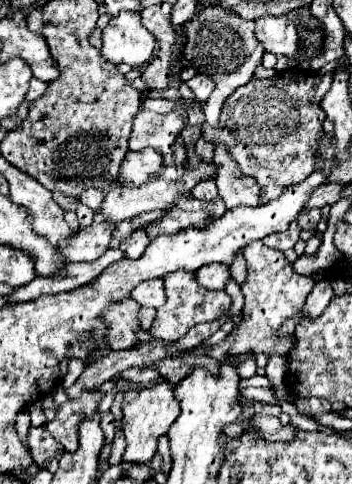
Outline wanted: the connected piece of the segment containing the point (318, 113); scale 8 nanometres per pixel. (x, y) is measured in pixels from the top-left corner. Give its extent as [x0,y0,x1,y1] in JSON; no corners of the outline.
[201,72,336,204]

